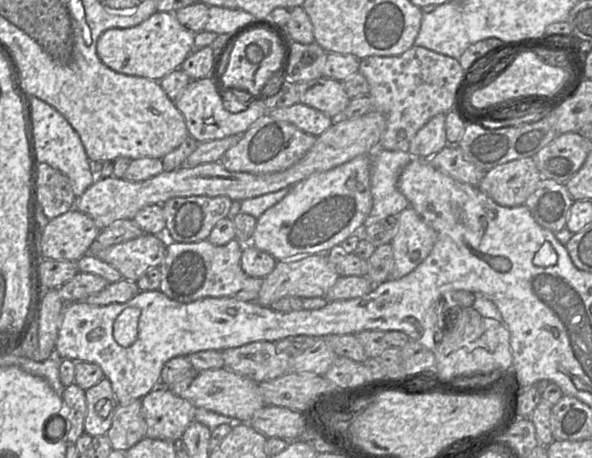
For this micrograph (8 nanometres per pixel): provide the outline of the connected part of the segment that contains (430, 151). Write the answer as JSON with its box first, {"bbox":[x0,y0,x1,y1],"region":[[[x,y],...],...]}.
{"bbox":[408,114,448,159],"region":[[[445,114],[432,117],[413,137],[408,152],[413,158],[430,159],[441,151],[448,142],[445,132]]]}

